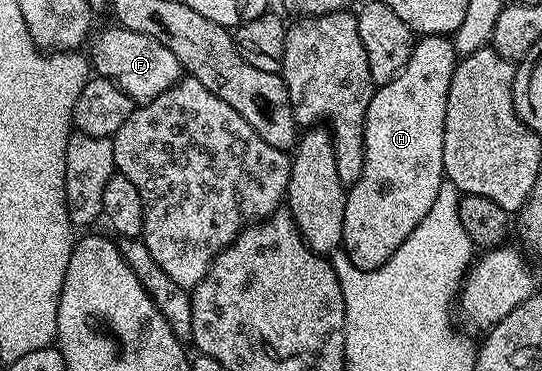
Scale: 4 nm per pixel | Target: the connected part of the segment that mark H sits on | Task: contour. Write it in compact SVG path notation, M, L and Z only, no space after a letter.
M427 35L418 38L414 42L413 52L405 68L390 83L377 87L373 92L371 101L367 105L367 117L365 118L365 160L363 161L363 173L359 177L359 181L355 181L348 188L345 196L343 237L341 238L343 249L349 254L349 260L361 271L370 271L376 267L382 267L393 256L395 249L399 249L399 245L403 245L403 241L407 241L407 237L411 237L415 225L419 225L419 221L423 221L423 217L427 213L431 213L431 205L435 201L435 193L439 193L442 183L446 182L445 166L443 165L443 133L445 132L445 118L447 117L447 93L451 85L453 70L457 67L458 62L459 56L453 47L452 38L443 35Z

